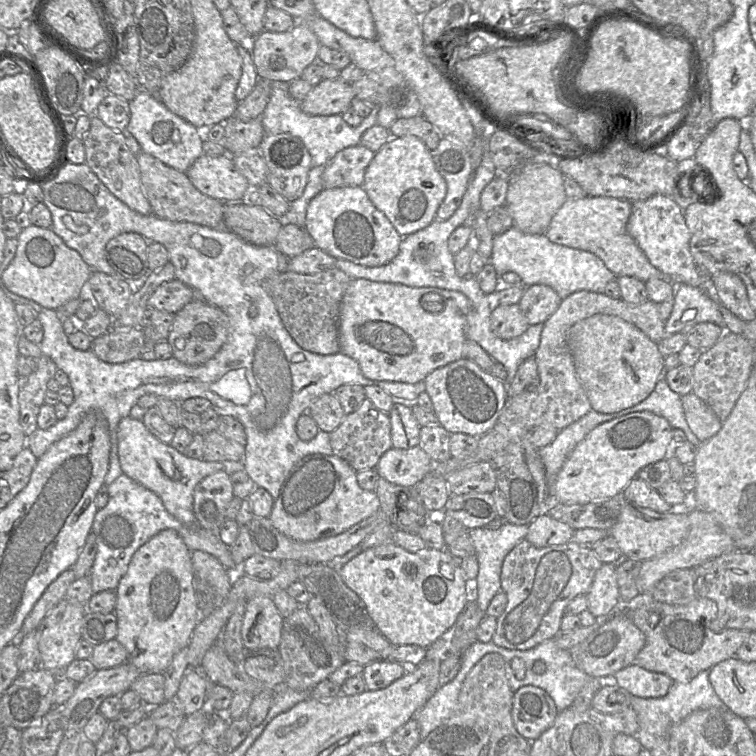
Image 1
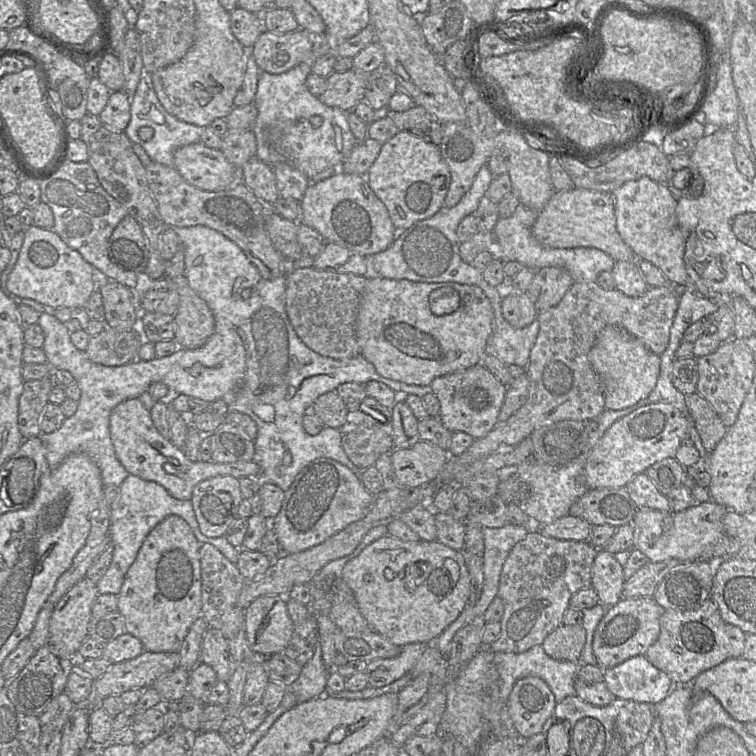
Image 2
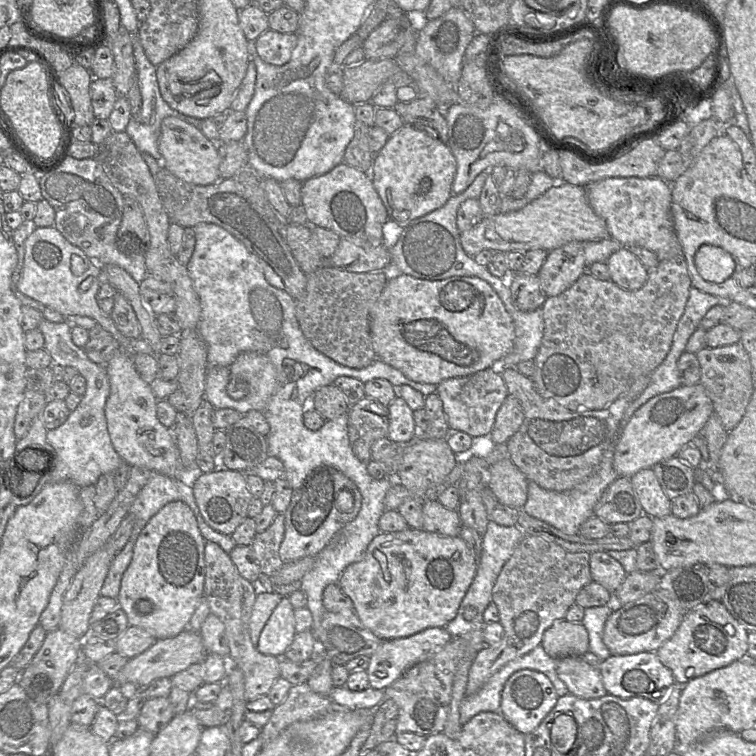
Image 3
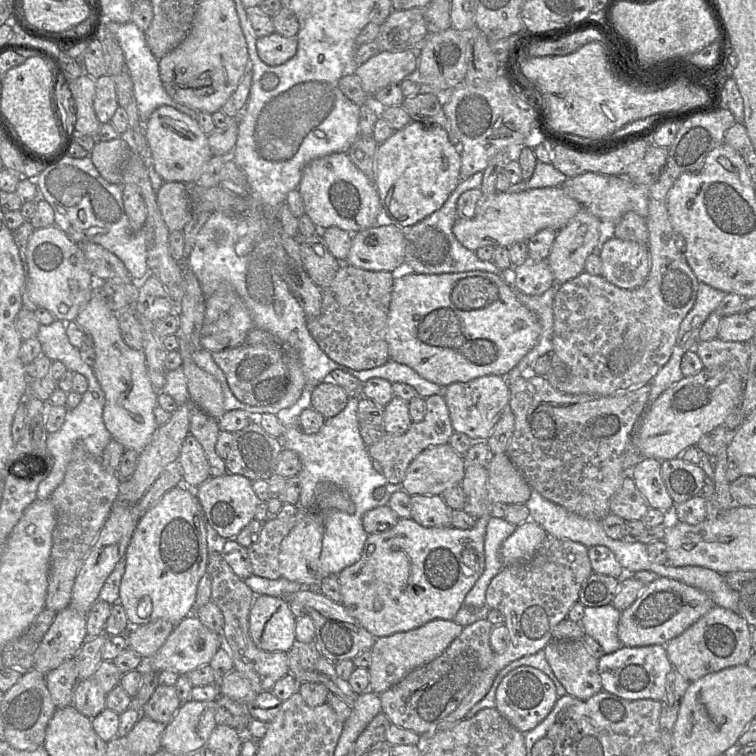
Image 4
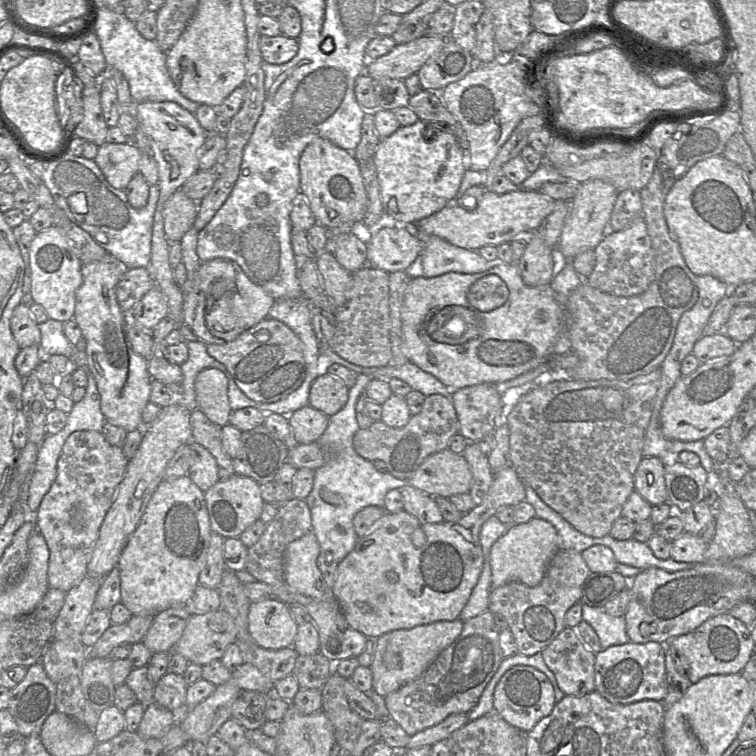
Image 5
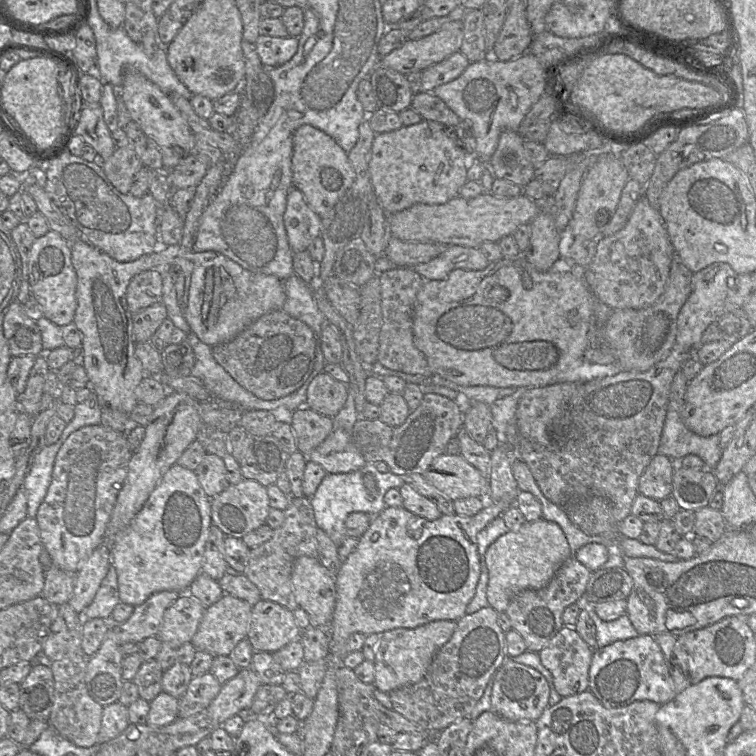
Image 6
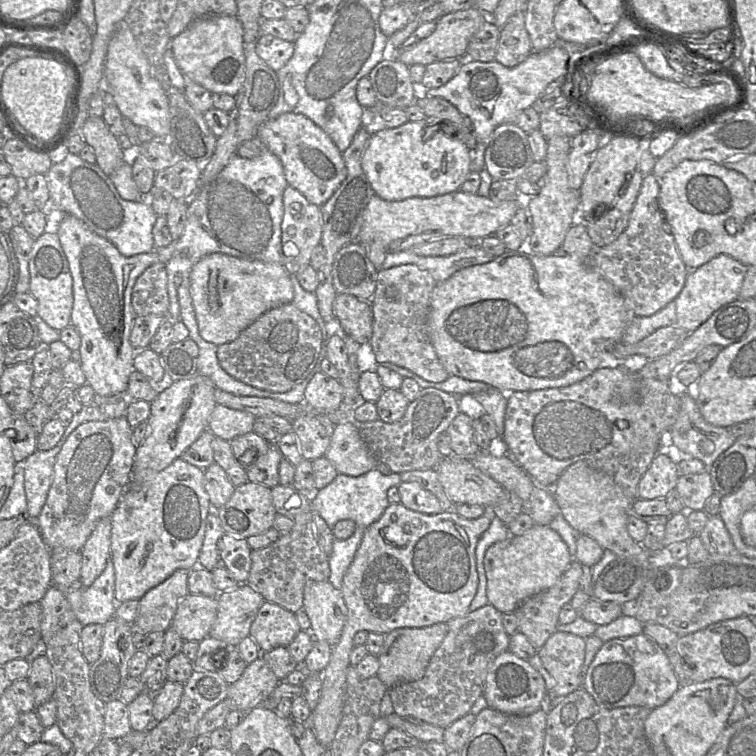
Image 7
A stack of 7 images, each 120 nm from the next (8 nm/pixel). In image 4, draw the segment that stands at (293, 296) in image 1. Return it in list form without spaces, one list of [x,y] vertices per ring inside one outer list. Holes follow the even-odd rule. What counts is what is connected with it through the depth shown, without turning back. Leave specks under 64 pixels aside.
[[[343,263],[330,285],[321,289],[320,313],[314,318],[307,318],[307,327],[320,348],[333,361],[354,370],[367,370],[381,366],[390,359],[386,328],[394,279],[389,271],[369,271]]]

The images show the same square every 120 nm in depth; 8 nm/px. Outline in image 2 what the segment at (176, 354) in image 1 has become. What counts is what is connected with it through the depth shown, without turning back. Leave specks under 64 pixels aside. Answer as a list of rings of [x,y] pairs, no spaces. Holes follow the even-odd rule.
[[[184,275],[171,278],[179,294],[174,340],[180,348],[203,346],[215,330],[215,319],[207,303],[189,286]]]

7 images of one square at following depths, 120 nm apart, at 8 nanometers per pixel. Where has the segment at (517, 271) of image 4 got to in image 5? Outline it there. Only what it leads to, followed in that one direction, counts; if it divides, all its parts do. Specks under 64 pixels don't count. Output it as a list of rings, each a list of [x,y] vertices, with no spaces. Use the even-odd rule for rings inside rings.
[[[537,230],[528,234],[529,243],[517,262],[522,280],[526,285],[532,287],[550,284],[553,279],[553,248],[546,244]]]

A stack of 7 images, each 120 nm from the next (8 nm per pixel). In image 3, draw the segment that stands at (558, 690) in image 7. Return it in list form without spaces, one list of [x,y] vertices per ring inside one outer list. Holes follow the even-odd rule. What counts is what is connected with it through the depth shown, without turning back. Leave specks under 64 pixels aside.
[[[572,656],[557,661],[557,674],[569,694],[583,699],[598,699],[607,693],[600,671],[582,657]]]

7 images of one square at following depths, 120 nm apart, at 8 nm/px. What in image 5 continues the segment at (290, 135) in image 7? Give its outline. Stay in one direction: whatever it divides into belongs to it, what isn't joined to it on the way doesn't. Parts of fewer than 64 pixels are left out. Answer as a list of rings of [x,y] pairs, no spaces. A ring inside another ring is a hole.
[[[315,138],[304,149],[300,156],[300,192],[304,195],[316,223],[325,228],[354,224],[351,232],[358,235],[358,223],[363,223],[367,211],[367,193],[360,173],[358,161],[353,153],[340,148],[324,138]]]

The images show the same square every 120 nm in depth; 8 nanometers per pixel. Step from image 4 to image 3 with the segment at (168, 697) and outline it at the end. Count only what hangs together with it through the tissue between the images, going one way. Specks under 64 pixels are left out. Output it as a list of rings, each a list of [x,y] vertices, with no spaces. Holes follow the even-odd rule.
[[[168,697],[150,698],[144,704],[137,721],[140,728],[156,735],[175,715],[174,707]]]

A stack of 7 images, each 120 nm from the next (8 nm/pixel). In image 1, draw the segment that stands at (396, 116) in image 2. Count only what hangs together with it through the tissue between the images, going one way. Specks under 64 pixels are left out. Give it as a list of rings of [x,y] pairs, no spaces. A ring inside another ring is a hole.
[[[422,115],[410,118],[398,118],[389,128],[391,137],[415,136],[419,138],[429,151],[435,150],[442,135]]]

